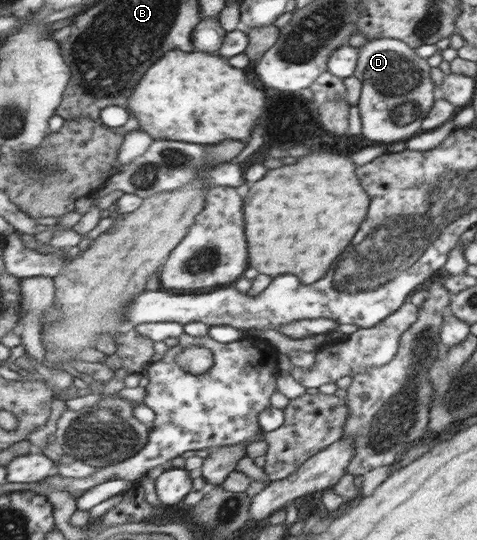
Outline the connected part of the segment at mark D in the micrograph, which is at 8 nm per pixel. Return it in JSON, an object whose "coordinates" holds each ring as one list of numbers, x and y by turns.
{"coordinates":[[381,38,369,40,366,44,357,48,357,64,353,76,361,81,361,89,357,101,358,113,361,123,361,136,373,142,389,144,389,142,407,141,417,134,423,134,423,118,431,109,434,102,439,100,439,82,431,78,431,70,435,66,429,67,427,61,408,46,407,43,400,42,398,39]]}

